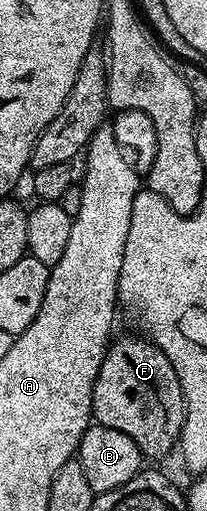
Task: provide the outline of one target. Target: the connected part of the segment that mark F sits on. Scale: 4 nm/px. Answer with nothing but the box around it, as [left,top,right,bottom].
[92,336,184,458]

